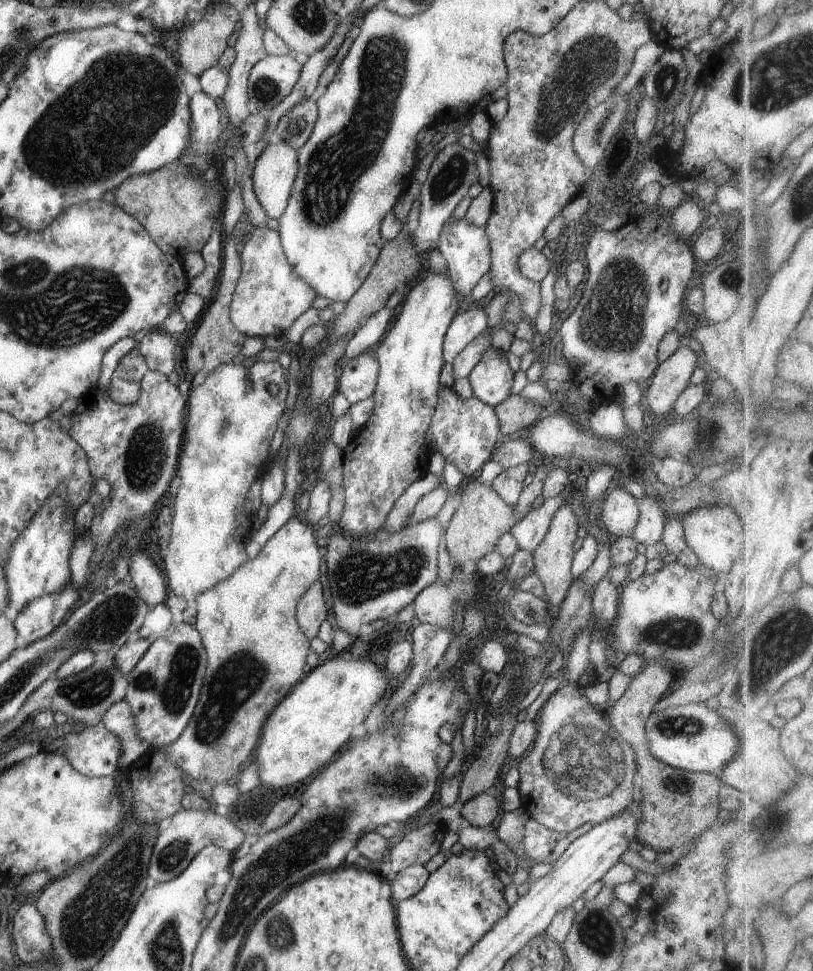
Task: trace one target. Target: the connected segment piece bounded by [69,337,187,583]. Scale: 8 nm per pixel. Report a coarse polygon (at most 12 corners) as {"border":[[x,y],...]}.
{"border":[[124,337],[77,400],[69,435],[111,486],[87,531],[87,583],[118,530],[159,506],[187,408],[148,370],[136,402],[112,398]]}

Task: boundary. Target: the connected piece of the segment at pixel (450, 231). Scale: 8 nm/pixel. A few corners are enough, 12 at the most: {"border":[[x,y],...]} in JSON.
{"border":[[450,217],[437,249],[459,298],[490,270],[483,226]]}

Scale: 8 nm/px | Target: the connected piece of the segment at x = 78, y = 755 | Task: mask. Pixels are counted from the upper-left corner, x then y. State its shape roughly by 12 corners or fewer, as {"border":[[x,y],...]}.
{"border":[[103,726],[66,733],[63,755],[86,777],[120,770],[120,741]]}

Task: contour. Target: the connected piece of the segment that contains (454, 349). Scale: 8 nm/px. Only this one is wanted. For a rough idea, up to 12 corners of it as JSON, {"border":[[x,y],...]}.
{"border":[[482,306],[457,314],[443,340],[444,362],[489,327]]}

